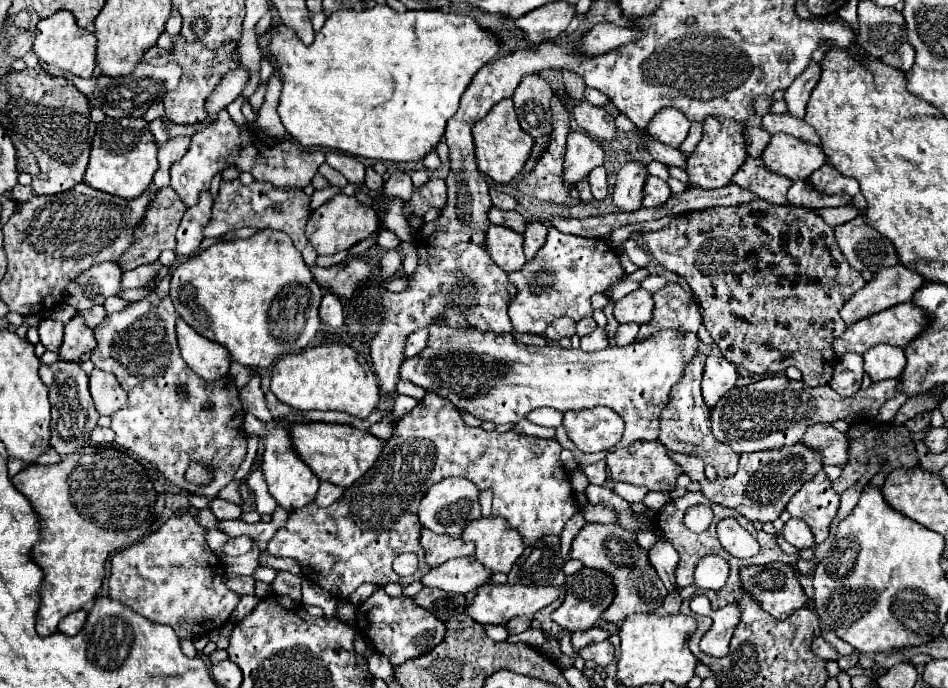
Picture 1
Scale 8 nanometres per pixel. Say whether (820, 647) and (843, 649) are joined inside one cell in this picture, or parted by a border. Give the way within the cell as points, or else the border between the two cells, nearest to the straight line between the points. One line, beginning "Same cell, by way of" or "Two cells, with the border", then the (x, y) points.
Two cells, with the border (821, 636), (822, 638), (824, 638), (824, 640), (827, 640), (830, 644), (832, 644), (832, 646), (834, 646), (840, 657)

